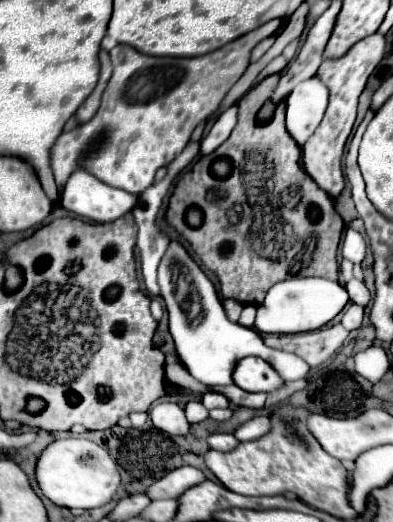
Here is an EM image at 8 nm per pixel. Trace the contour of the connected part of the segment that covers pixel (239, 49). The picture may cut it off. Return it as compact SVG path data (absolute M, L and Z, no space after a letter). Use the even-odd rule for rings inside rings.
M272 19L222 49L190 59L150 57L130 45L116 45L110 51L114 73L98 113L88 123L62 133L50 149L50 167L58 189L62 191L76 167L82 167L112 187L140 195L152 185L156 169L174 161L190 141L194 127L208 119L230 87L242 77L250 51L262 39L274 35L280 23L280 19Z

